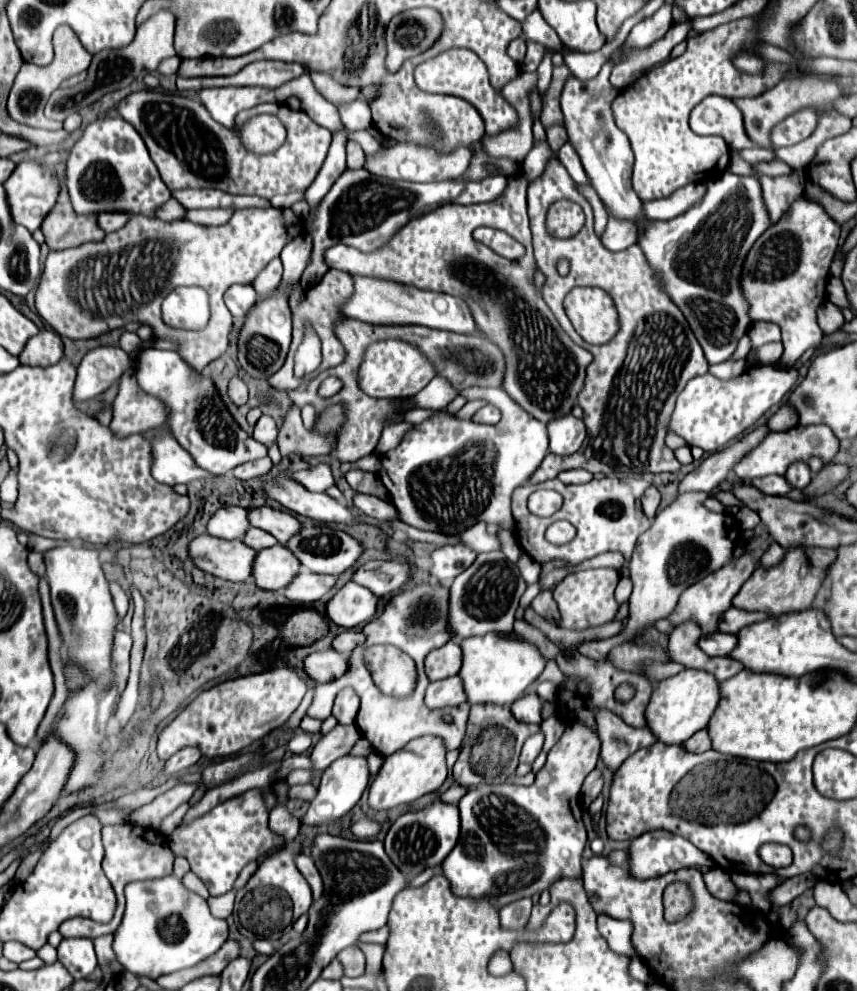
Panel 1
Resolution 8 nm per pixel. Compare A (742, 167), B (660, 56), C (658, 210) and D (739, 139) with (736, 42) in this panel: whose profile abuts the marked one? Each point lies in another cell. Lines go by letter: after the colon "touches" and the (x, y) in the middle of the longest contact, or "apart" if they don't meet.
A: touches (729, 159)
B: touches (654, 66)
C: touches (671, 193)
D: touches (707, 134)

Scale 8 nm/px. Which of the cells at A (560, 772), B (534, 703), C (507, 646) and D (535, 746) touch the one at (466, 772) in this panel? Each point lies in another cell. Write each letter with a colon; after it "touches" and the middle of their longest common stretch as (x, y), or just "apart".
A: touches (489, 784)
B: touches (519, 721)
C: touches (490, 703)
D: touches (524, 742)

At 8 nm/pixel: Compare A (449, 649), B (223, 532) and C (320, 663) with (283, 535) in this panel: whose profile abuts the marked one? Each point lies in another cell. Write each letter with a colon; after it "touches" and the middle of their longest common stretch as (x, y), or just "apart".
A: apart
B: touches (247, 518)
C: apart

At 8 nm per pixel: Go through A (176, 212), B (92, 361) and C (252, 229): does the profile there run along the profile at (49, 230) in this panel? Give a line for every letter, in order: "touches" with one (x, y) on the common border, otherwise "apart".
A: apart
B: apart
C: touches (80, 245)

